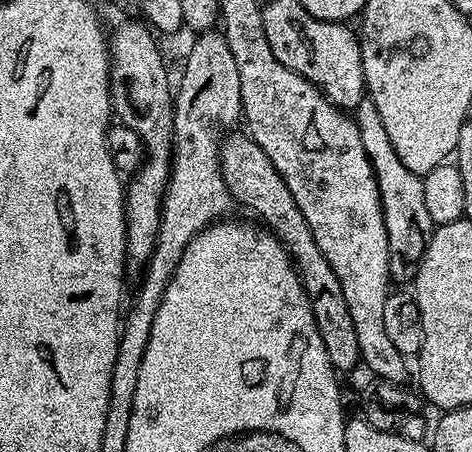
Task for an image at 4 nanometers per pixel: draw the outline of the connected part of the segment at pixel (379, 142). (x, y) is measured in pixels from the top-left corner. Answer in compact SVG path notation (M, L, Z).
M366 97L359 101L359 105L355 108L355 118L359 135L363 137L363 149L373 166L381 198L383 221L387 225L389 277L394 284L409 285L417 276L417 270L423 261L423 253L435 230L431 213L427 213L427 204L423 198L422 176L416 171L407 169L407 165L399 161L399 153L395 153L395 145L391 145L387 129L383 129L383 117L379 117L379 109L373 99Z

